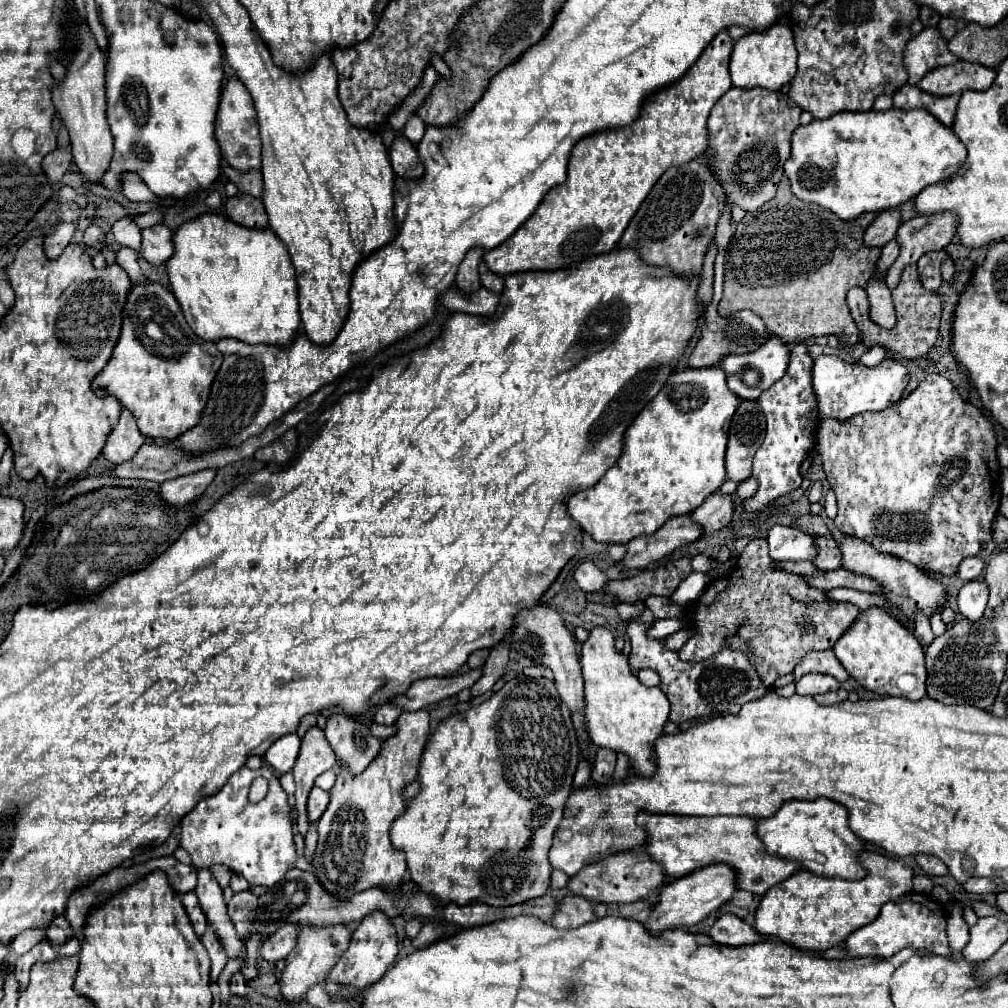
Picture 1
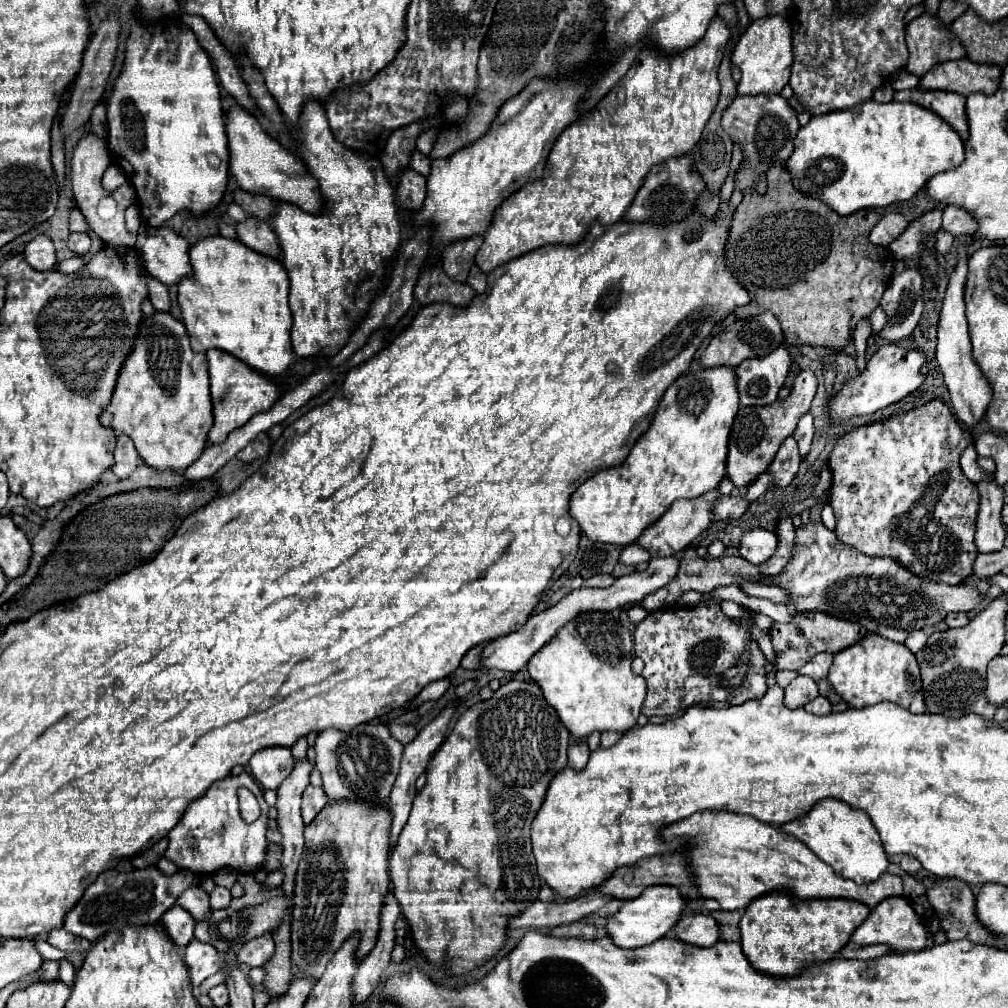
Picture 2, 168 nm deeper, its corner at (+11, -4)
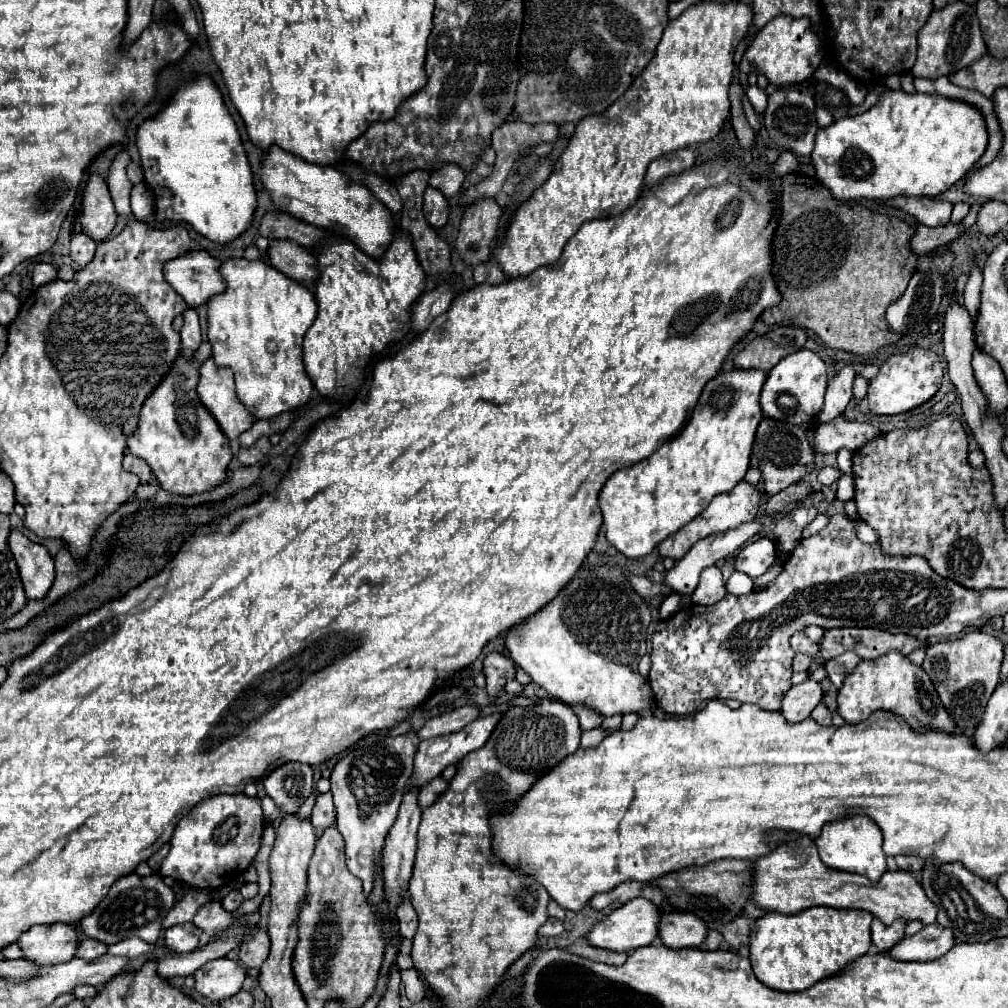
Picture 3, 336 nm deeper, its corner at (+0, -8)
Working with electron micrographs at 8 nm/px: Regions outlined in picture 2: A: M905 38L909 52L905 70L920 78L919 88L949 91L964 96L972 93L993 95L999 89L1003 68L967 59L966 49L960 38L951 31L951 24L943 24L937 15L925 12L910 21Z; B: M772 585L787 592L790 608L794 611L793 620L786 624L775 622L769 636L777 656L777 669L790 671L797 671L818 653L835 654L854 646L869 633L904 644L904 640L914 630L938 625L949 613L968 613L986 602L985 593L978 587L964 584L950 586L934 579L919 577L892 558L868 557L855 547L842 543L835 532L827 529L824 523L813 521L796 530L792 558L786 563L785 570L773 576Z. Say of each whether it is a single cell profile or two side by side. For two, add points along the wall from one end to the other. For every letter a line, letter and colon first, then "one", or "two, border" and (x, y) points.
A: two, border (966, 56), (961, 59), (940, 62), (930, 68), (920, 78)
B: two, border (794, 612), (824, 611), (838, 618), (857, 622), (869, 632)

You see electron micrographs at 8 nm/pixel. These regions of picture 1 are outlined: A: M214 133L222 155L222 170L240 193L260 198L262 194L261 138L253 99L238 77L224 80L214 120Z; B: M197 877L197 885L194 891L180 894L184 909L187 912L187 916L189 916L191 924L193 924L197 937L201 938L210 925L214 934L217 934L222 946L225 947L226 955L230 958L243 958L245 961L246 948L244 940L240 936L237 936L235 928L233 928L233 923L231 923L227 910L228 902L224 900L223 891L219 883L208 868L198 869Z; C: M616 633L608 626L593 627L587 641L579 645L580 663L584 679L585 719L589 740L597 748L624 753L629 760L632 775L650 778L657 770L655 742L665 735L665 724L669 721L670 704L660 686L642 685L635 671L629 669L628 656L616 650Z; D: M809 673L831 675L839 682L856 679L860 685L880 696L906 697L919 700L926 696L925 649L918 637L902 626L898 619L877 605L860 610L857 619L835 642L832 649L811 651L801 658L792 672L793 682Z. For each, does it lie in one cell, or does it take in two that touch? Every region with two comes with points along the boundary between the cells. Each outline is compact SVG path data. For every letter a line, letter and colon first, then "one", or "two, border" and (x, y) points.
A: two, border (223, 163), (225, 162), (241, 170), (259, 170)
B: two, border (194, 891), (198, 904), (209, 924)
C: one
D: two, border (832, 649), (834, 656), (850, 677)

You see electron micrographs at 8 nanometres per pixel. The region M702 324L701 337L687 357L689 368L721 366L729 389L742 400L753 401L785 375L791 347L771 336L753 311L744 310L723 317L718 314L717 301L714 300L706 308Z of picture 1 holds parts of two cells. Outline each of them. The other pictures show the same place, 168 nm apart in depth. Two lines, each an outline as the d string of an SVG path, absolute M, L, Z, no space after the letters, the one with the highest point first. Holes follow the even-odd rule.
M715 300L706 308L702 324L701 337L691 351L691 355L687 357L689 368L710 367L718 365L718 362L726 355L751 353L772 337L761 318L753 311L744 310L723 317L718 314L717 301Z
M772 336L756 351L751 353L726 355L718 362L726 376L729 389L735 392L742 400L756 401L763 391L769 390L783 375L788 367L791 347L781 342L781 339Z

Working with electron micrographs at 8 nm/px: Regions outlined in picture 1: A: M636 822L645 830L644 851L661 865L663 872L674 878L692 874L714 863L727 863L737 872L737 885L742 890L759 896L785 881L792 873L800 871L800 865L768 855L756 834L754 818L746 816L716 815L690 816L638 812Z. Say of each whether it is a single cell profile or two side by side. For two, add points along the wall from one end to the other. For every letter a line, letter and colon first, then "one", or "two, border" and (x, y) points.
A: one

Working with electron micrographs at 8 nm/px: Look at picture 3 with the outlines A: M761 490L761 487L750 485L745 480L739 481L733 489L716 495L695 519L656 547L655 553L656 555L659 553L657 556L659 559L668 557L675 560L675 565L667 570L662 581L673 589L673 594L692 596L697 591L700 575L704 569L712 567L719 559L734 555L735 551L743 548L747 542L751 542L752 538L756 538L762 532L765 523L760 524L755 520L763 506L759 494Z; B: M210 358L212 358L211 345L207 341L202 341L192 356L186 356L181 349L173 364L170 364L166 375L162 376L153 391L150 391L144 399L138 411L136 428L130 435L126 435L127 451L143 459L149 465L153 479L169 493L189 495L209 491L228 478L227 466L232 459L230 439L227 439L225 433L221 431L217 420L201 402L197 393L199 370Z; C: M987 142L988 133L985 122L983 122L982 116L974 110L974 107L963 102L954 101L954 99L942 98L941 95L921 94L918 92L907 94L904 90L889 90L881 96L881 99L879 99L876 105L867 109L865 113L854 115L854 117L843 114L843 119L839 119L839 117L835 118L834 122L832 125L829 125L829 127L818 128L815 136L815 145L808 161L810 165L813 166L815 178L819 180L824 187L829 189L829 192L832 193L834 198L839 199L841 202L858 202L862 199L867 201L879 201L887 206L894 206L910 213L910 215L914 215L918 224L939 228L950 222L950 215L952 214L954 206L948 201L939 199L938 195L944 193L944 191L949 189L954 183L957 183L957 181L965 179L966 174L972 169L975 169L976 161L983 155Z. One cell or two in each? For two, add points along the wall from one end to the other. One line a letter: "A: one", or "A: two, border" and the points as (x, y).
A: two, border (754, 520), (744, 522), (723, 532), (708, 534), (701, 538), (684, 555), (675, 560)
B: one
C: two, border (937, 198), (928, 196), (900, 196), (889, 198), (882, 202)

